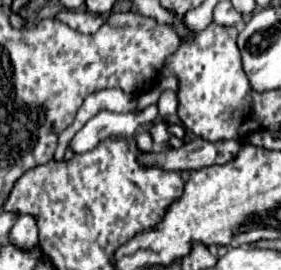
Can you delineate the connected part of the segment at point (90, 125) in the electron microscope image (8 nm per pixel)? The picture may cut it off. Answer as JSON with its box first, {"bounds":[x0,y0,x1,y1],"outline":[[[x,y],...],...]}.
{"bounds":[68,104,158,154],"outline":[[[156,104],[148,106],[144,112],[130,112],[130,114],[114,114],[114,112],[102,110],[94,118],[90,118],[82,130],[74,134],[68,148],[74,154],[84,154],[108,138],[128,140],[138,132],[142,124],[150,124],[154,120],[158,120]]]}

